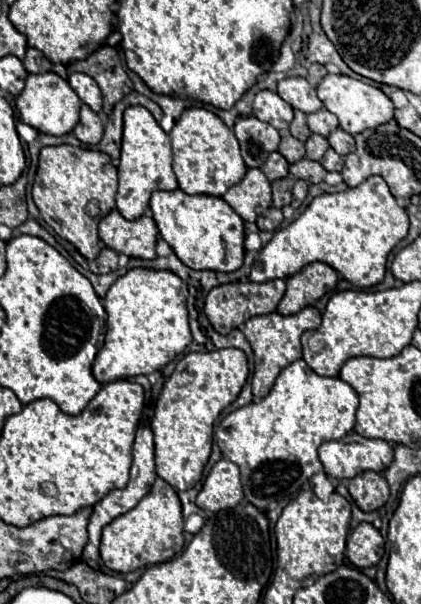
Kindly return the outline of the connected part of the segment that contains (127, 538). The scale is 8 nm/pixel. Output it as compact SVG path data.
M157 479L151 491L139 501L137 507L113 519L103 529L99 551L105 567L117 573L131 573L141 567L163 563L175 557L183 549L183 543L185 539L183 539L181 501L171 485L167 485L163 479Z

